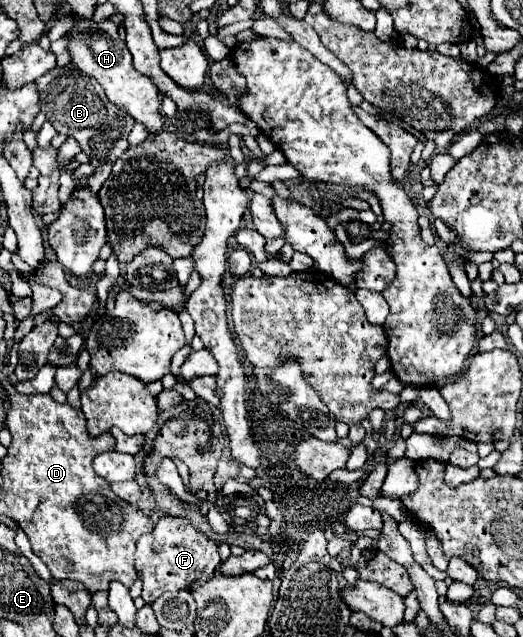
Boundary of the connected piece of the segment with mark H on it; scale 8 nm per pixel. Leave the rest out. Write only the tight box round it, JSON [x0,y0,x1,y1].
[67,18,165,134]

